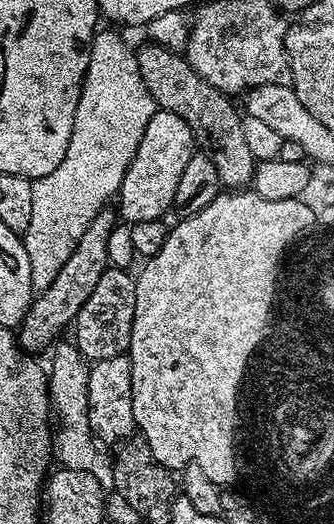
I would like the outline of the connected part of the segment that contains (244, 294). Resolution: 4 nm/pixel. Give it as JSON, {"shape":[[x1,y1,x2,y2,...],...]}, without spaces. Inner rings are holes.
{"shape":[[233,189,222,193,194,215,184,216,181,223,172,224,167,241,163,241,163,249,155,253,155,257,144,260,141,272,135,278,135,321,131,325,131,341,127,352,131,361,131,397,135,413,135,427,140,438,151,445,151,453,155,453,155,461,159,461,170,471,177,473,190,463,199,465,211,481,218,483,221,479,229,479,233,475,233,458,229,448,229,435,233,435,233,395,237,395,237,379,241,379,241,367,245,367,245,355,253,351,253,343,261,339,261,331,265,331,265,315,269,315,269,295,273,295,273,267,277,267,277,255,281,255,281,247,289,243,289,239,305,227,315,216,315,211,303,203,300,198,271,201,256,194,253,189]]}

